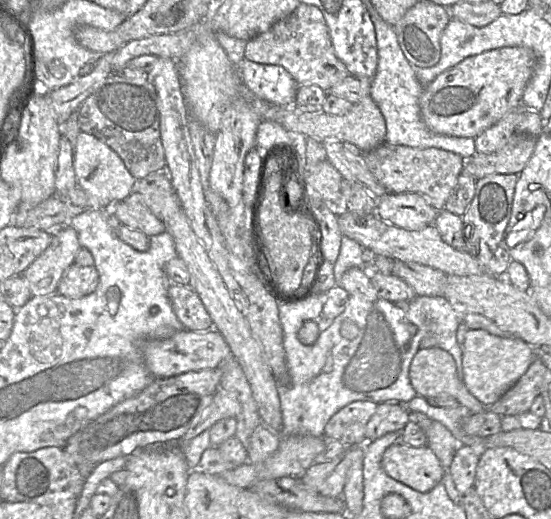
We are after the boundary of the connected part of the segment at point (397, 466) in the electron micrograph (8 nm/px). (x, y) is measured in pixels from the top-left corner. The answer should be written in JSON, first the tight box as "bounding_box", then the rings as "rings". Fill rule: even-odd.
{"bounding_box":[381,441,446,493],"rings":[[[401,441],[385,450],[381,465],[390,477],[423,493],[441,482],[446,472],[427,444],[414,447]]]}

